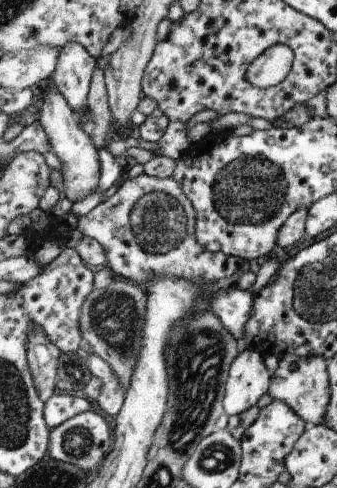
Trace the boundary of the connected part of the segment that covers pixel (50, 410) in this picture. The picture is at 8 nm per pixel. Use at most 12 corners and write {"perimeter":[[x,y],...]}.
{"perimeter":[[52,394],[42,413],[49,429],[86,411],[94,411],[82,396]]}

